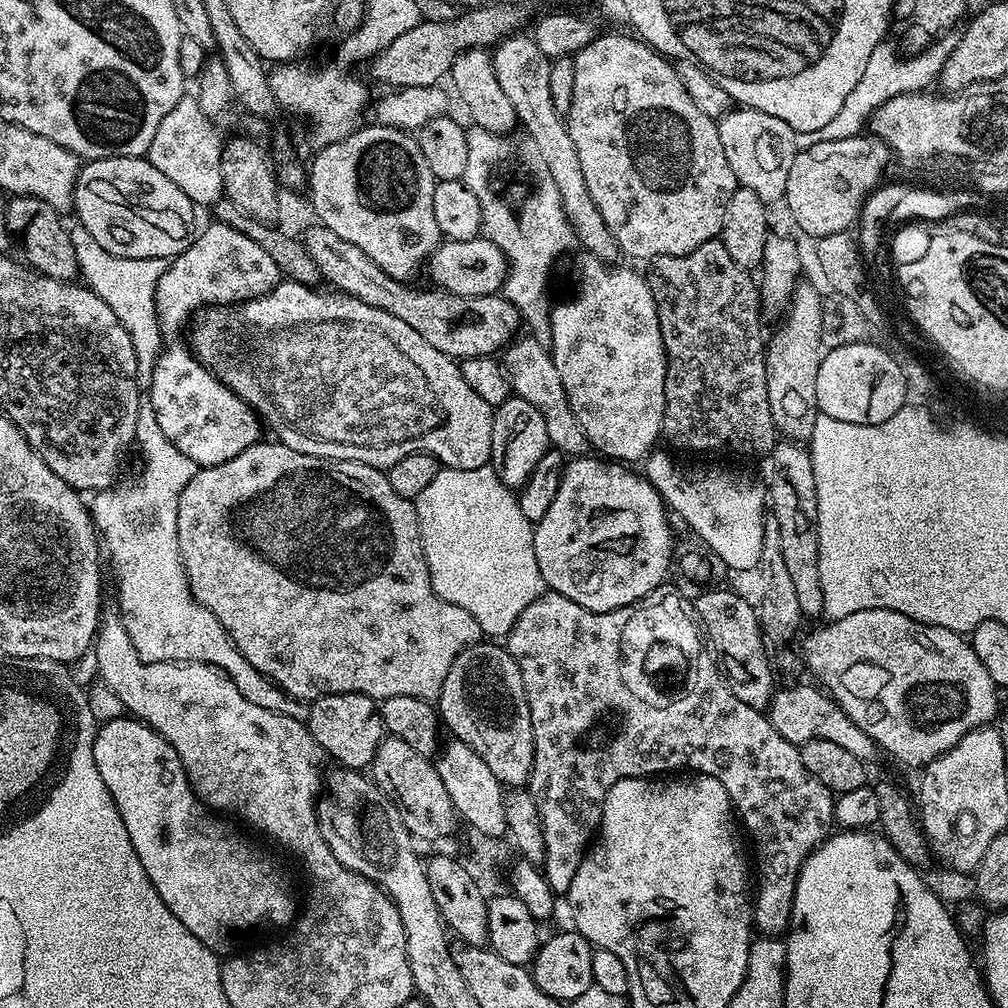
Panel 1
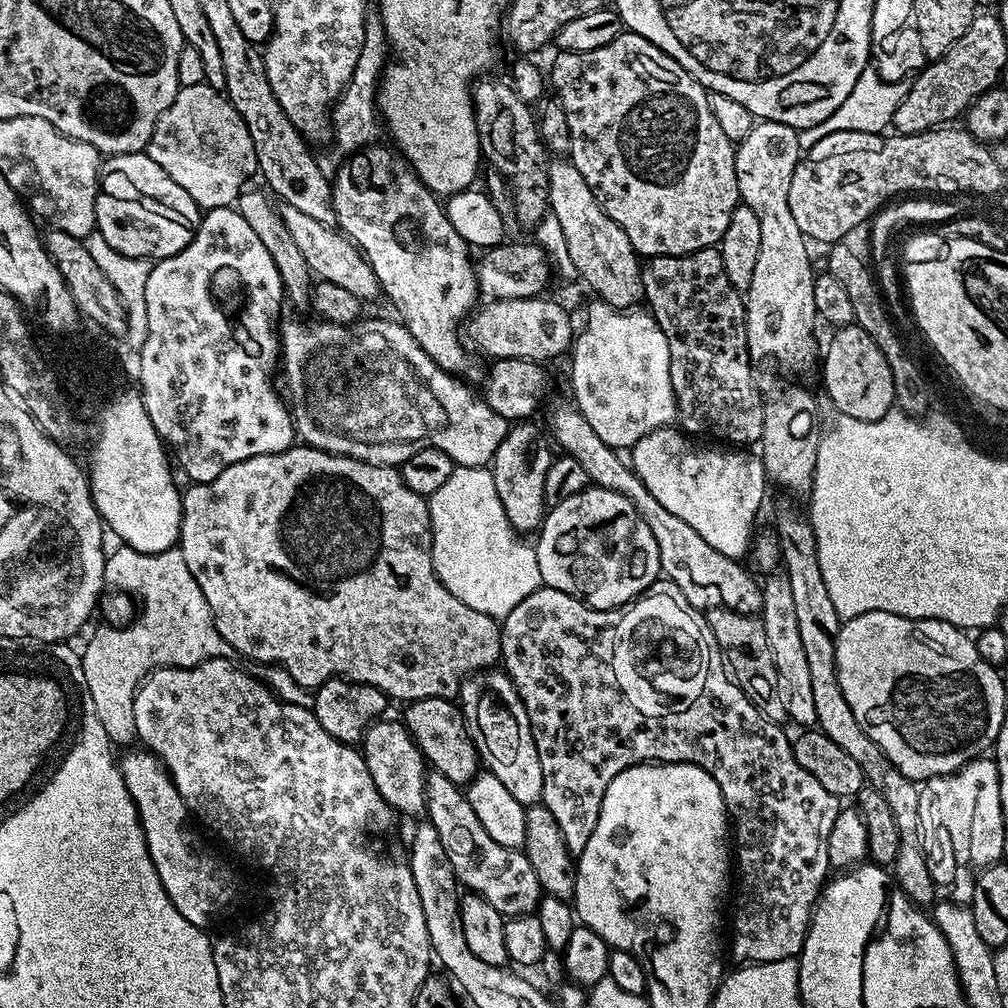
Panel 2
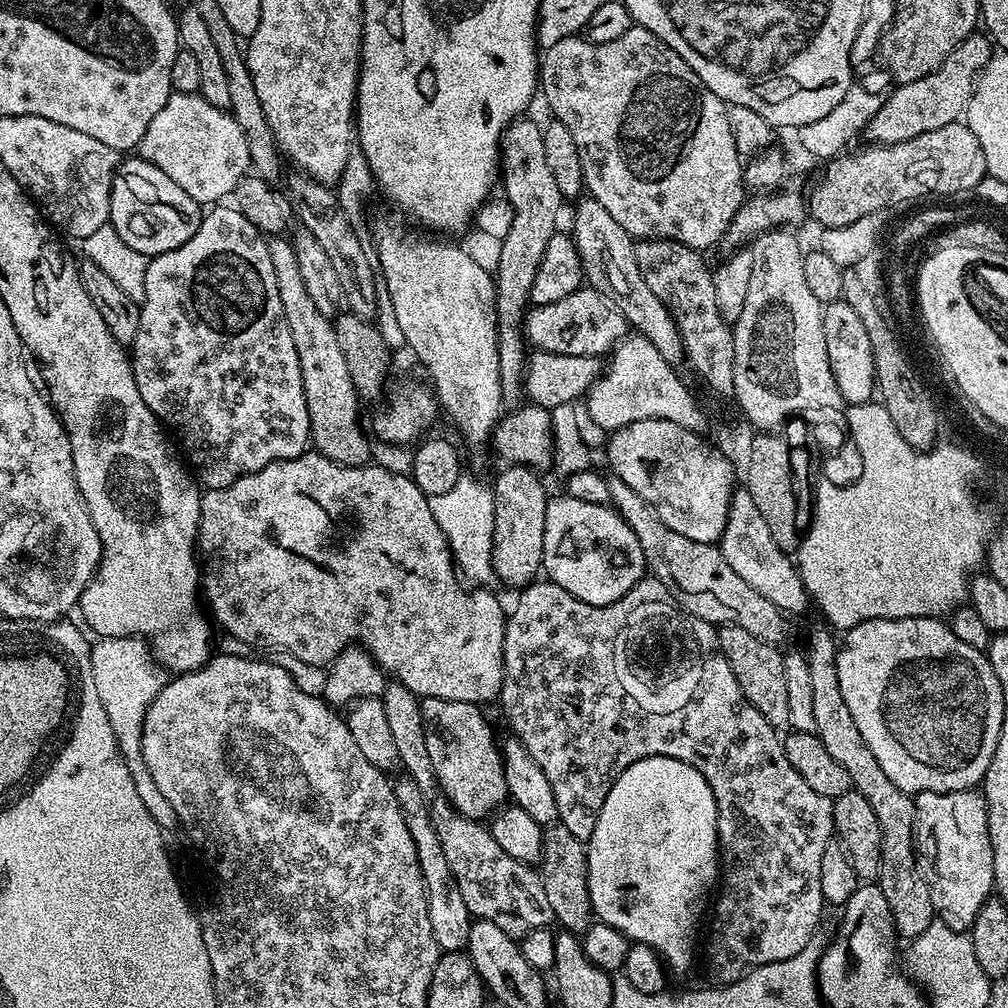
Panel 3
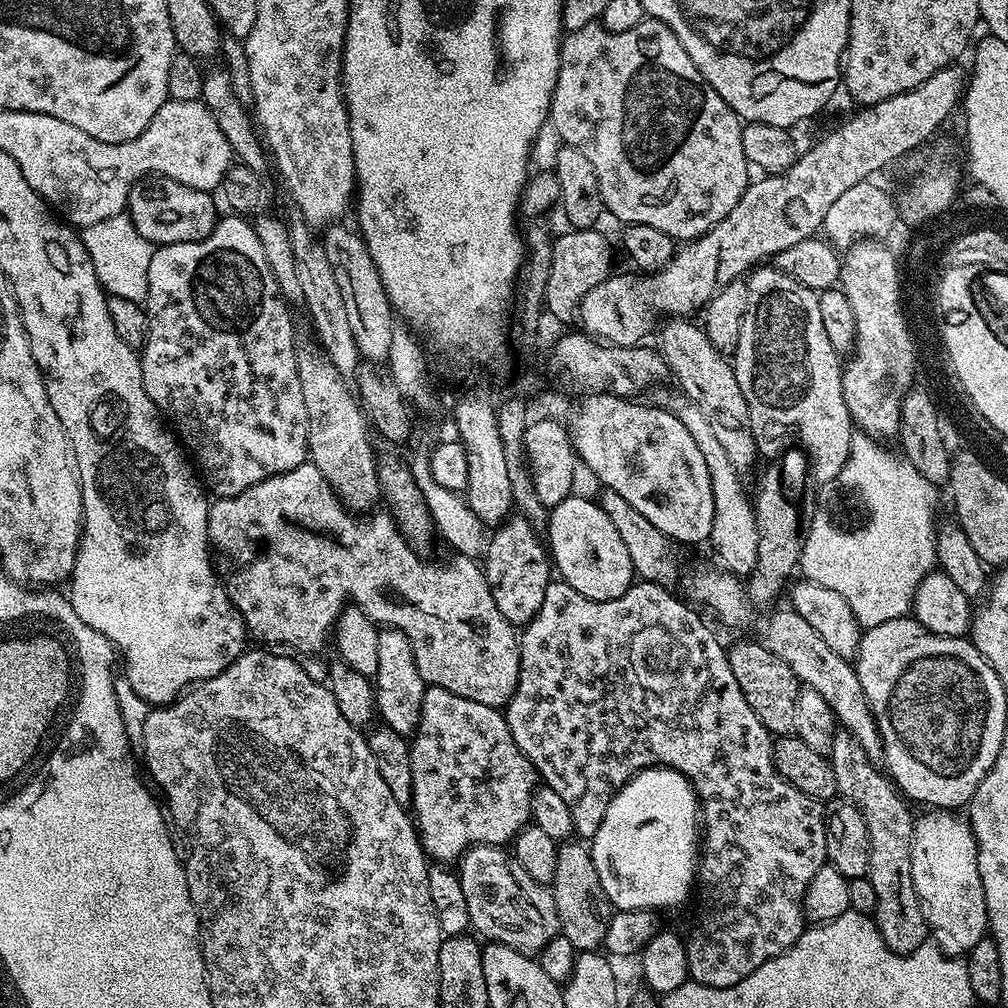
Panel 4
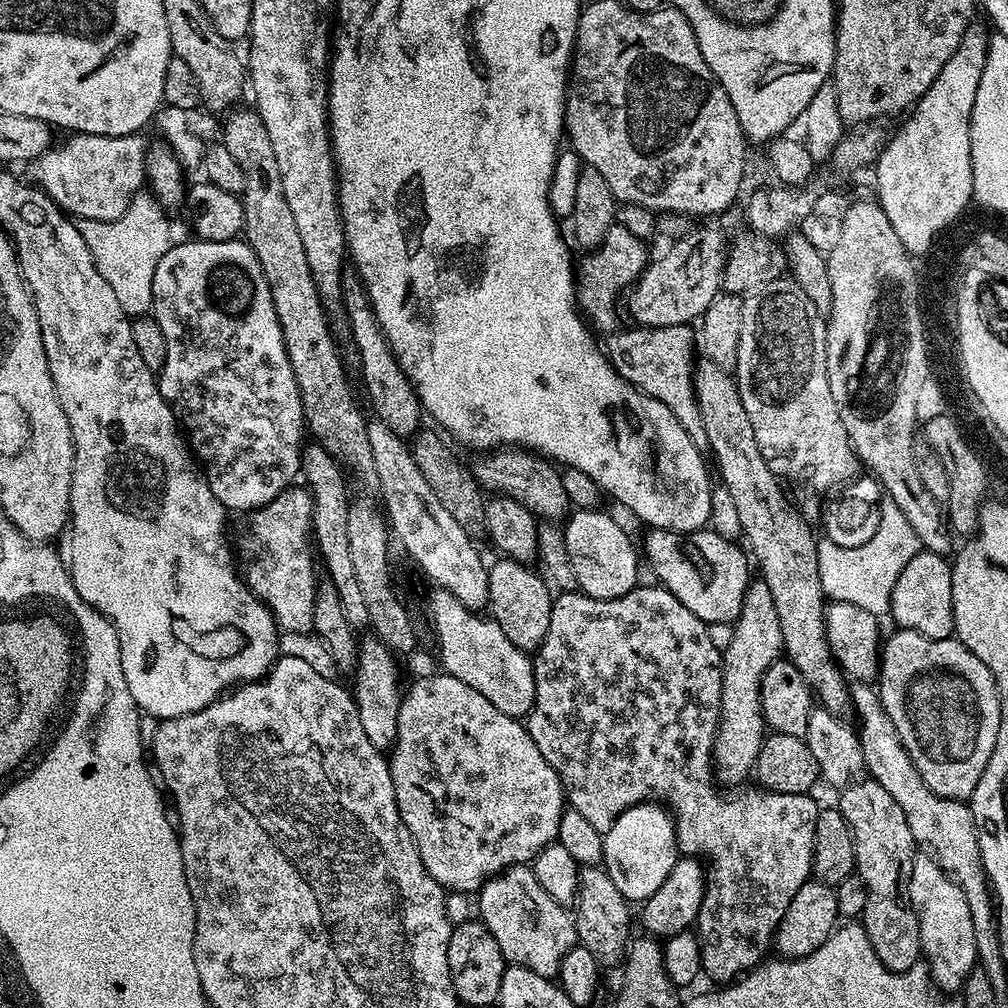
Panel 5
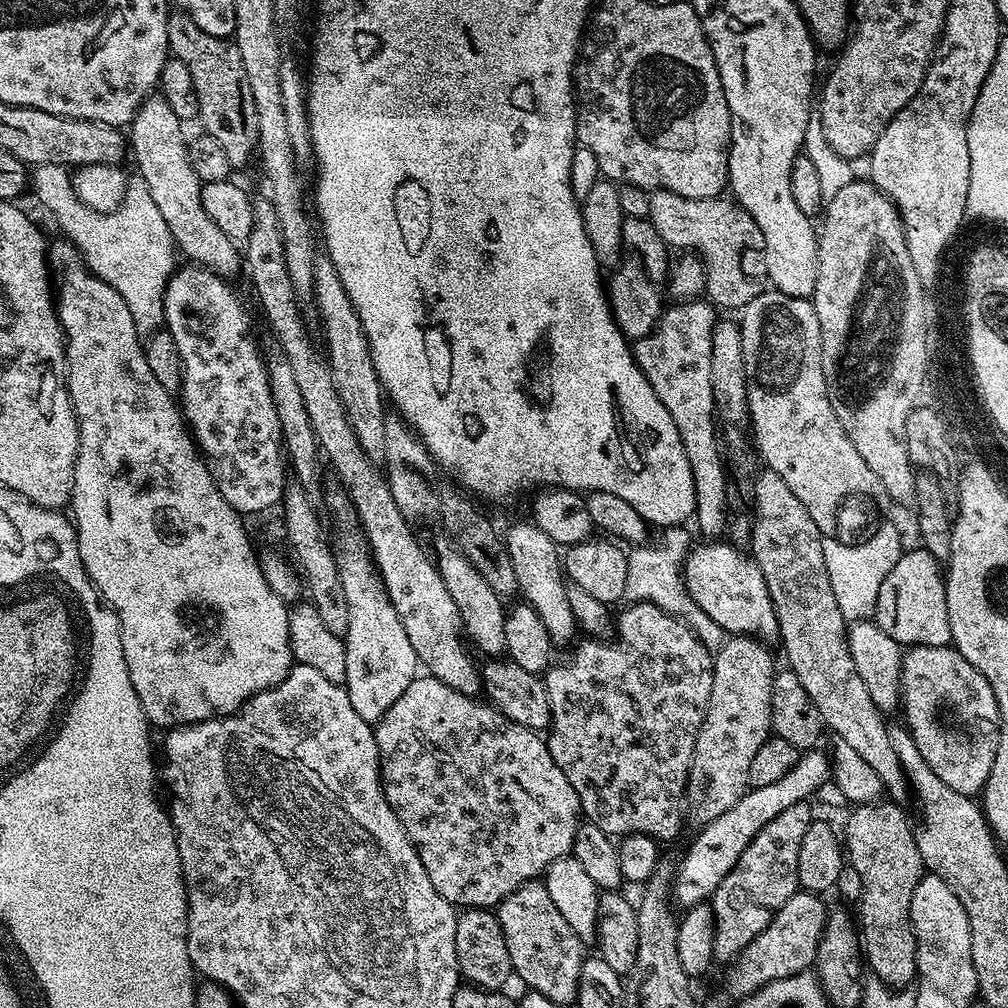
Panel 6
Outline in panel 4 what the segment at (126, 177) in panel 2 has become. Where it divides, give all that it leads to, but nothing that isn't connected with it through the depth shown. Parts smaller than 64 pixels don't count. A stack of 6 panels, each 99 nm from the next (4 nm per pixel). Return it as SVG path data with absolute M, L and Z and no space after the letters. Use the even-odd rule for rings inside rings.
M152 178L135 184L130 190L126 214L134 222L138 234L153 246L194 242L206 238L214 230L218 213L212 198L212 192L194 190L190 186L182 186L182 182Z

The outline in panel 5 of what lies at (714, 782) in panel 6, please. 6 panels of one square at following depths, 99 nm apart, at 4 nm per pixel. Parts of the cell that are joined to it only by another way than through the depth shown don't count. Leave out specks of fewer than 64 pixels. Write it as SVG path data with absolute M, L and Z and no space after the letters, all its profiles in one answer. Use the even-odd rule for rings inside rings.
M763 578L749 583L740 617L732 624L733 637L722 651L722 698L720 699L720 725L712 747L714 776L721 785L740 786L747 776L753 775L758 750L764 745L766 725L762 714L760 687L766 670L784 652L782 626L778 622L778 610L774 610L774 598L770 586Z

